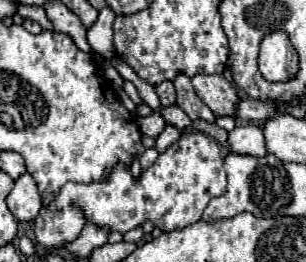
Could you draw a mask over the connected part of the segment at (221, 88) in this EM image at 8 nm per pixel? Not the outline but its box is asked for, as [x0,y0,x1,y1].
[191,75,241,117]

